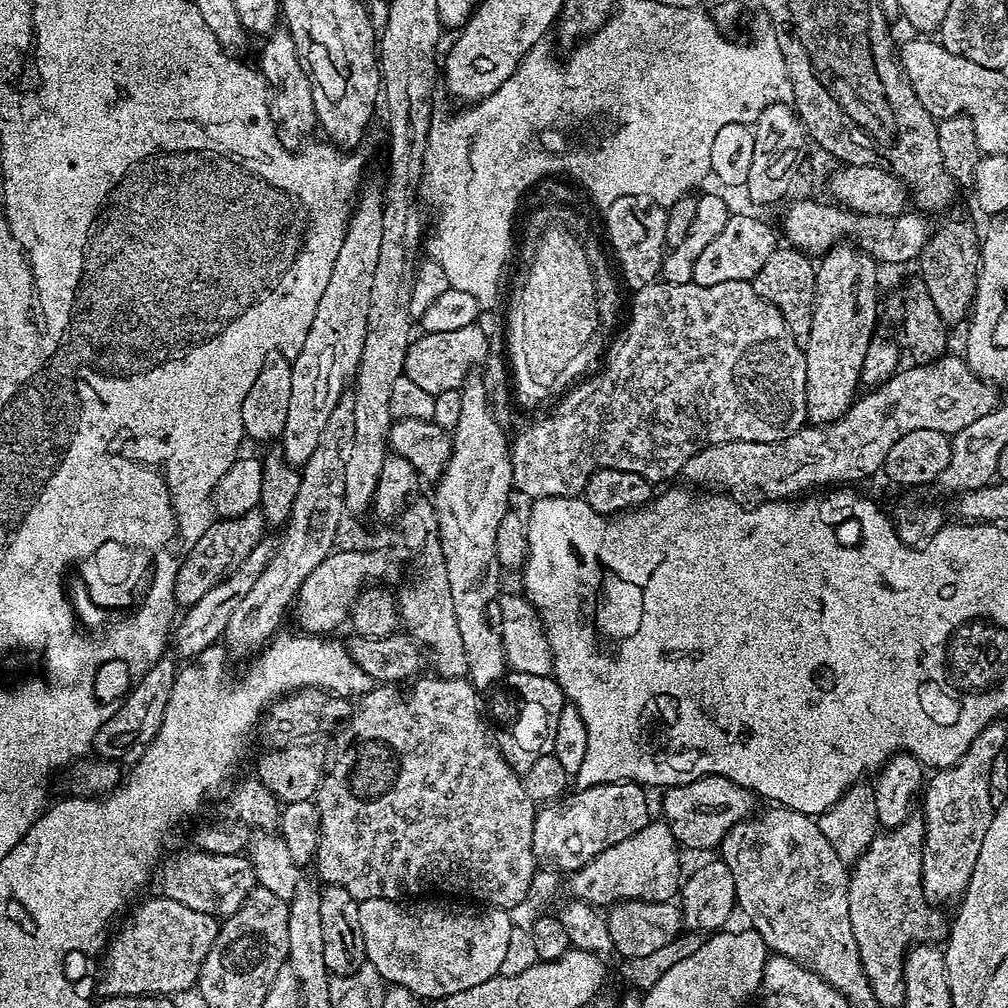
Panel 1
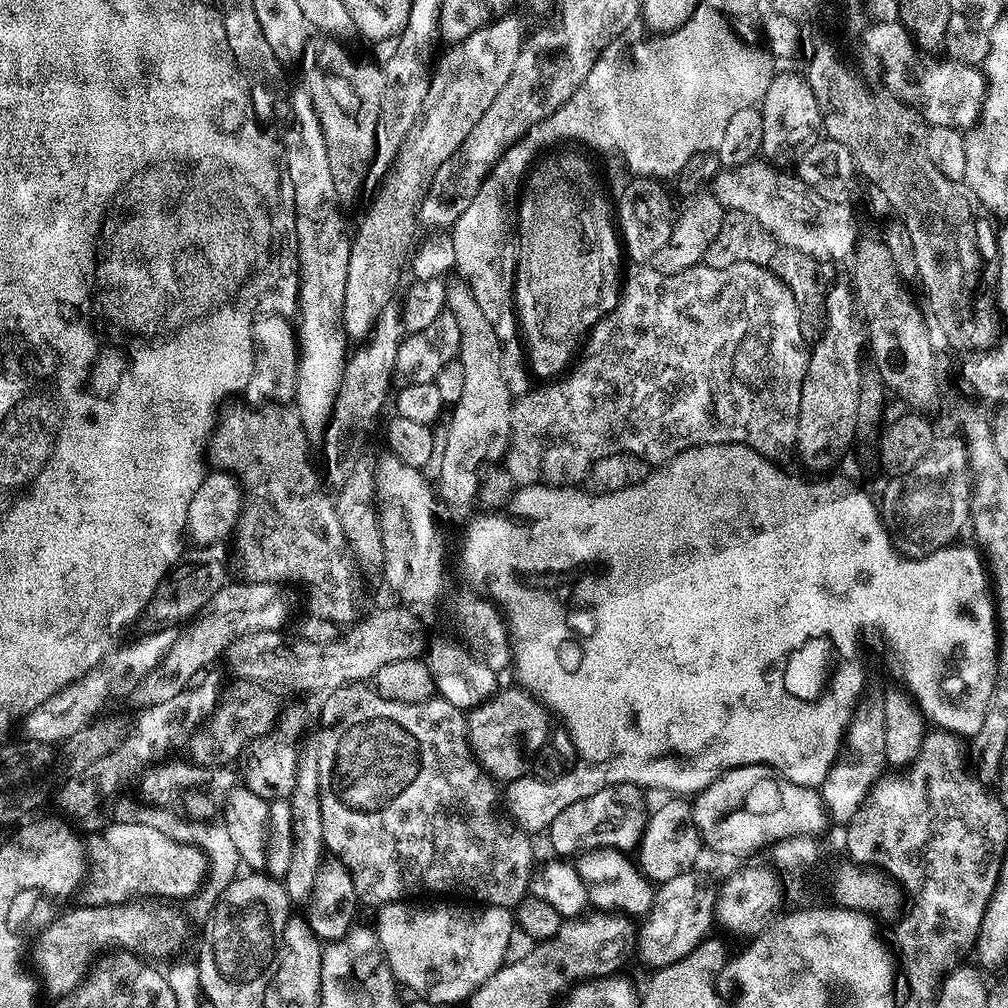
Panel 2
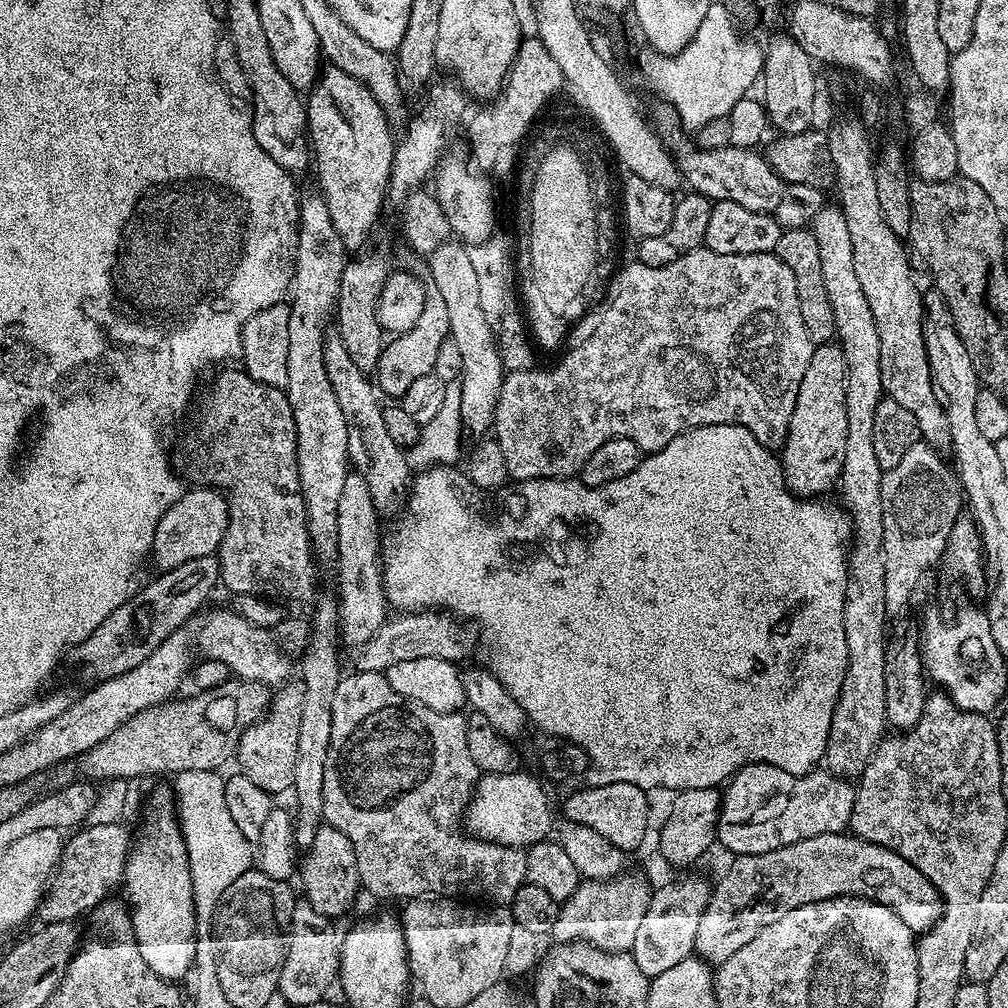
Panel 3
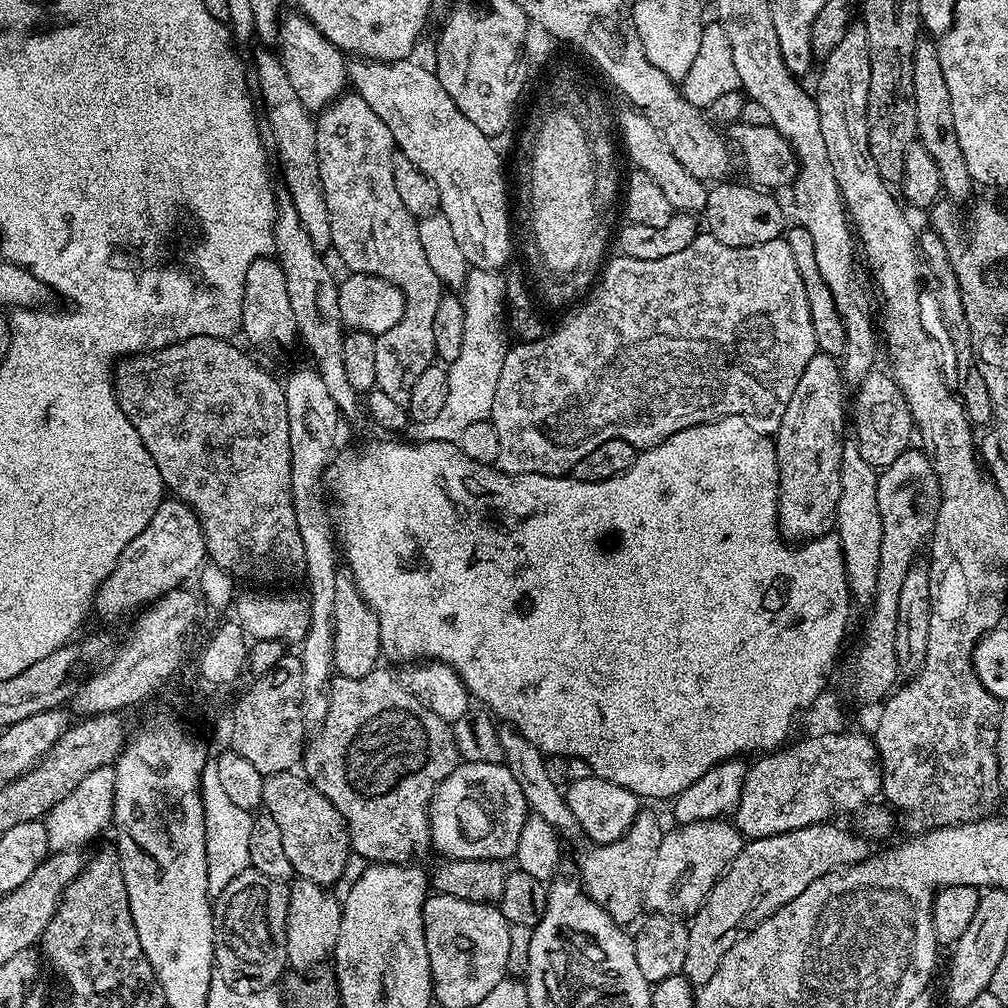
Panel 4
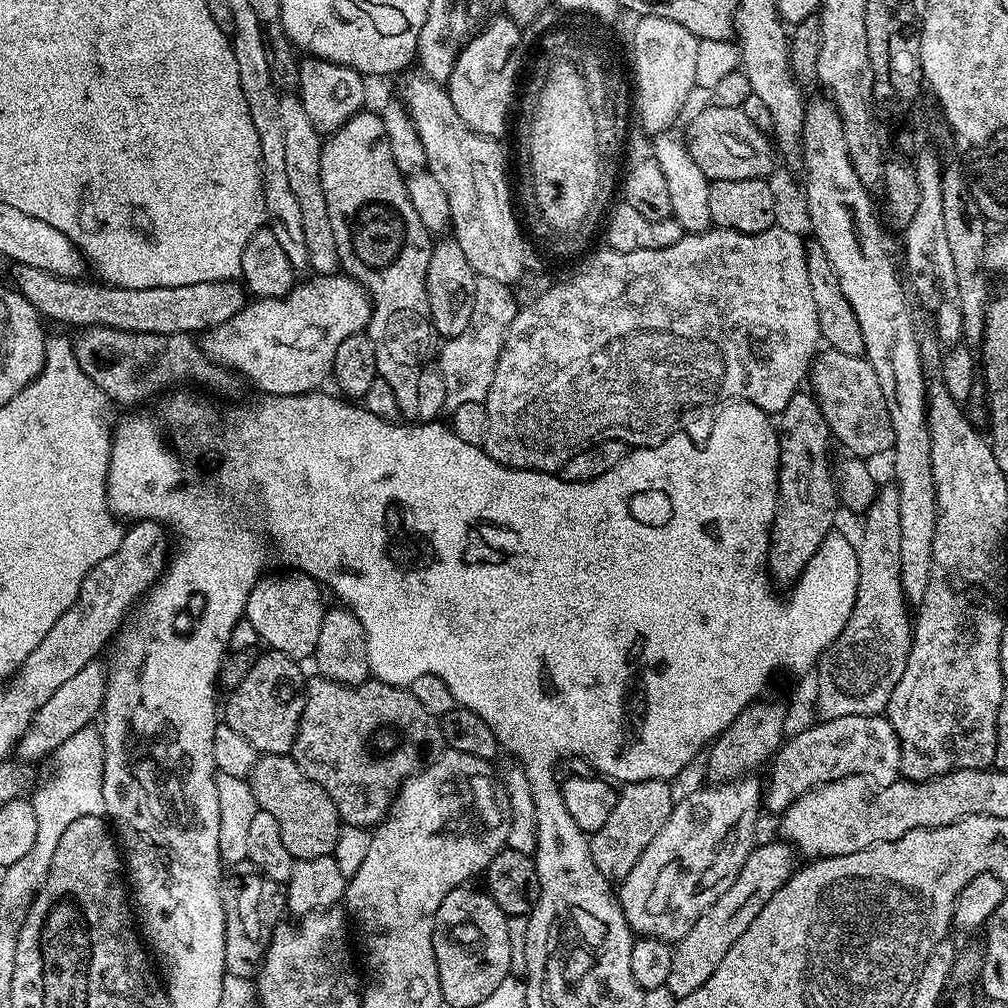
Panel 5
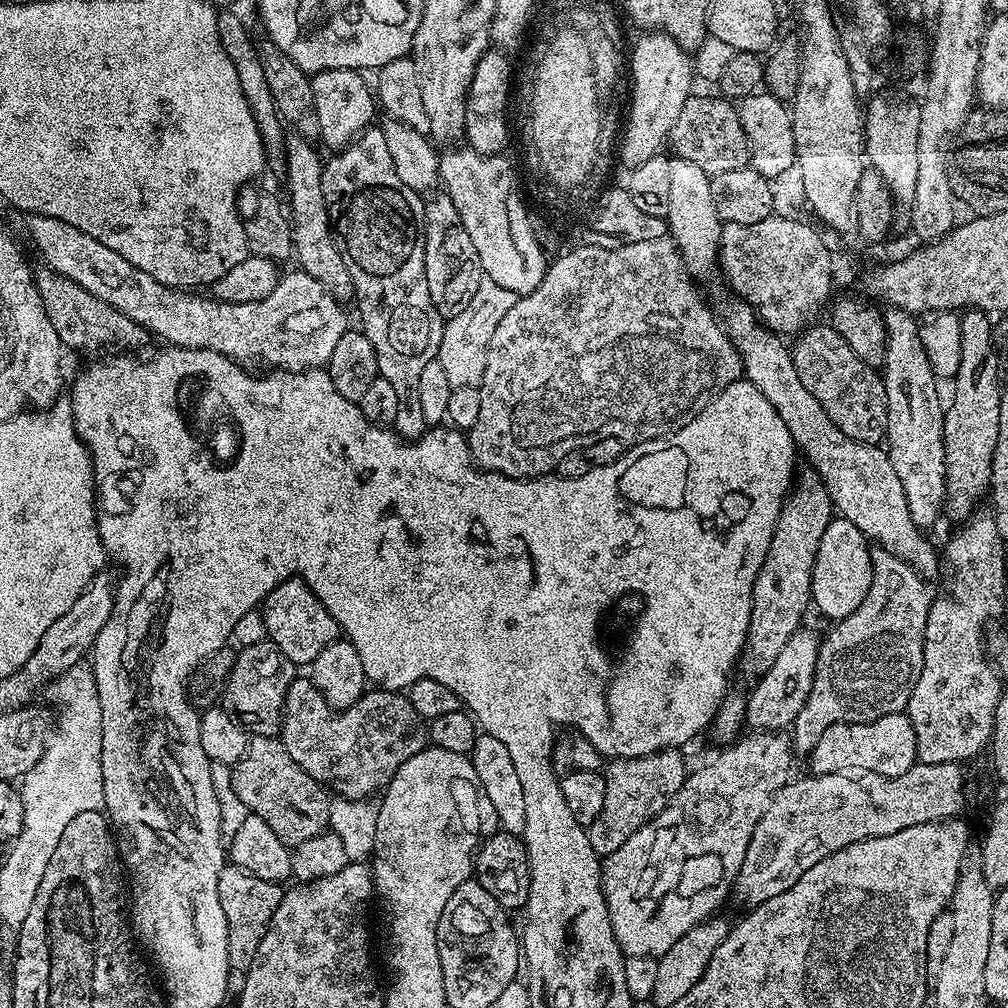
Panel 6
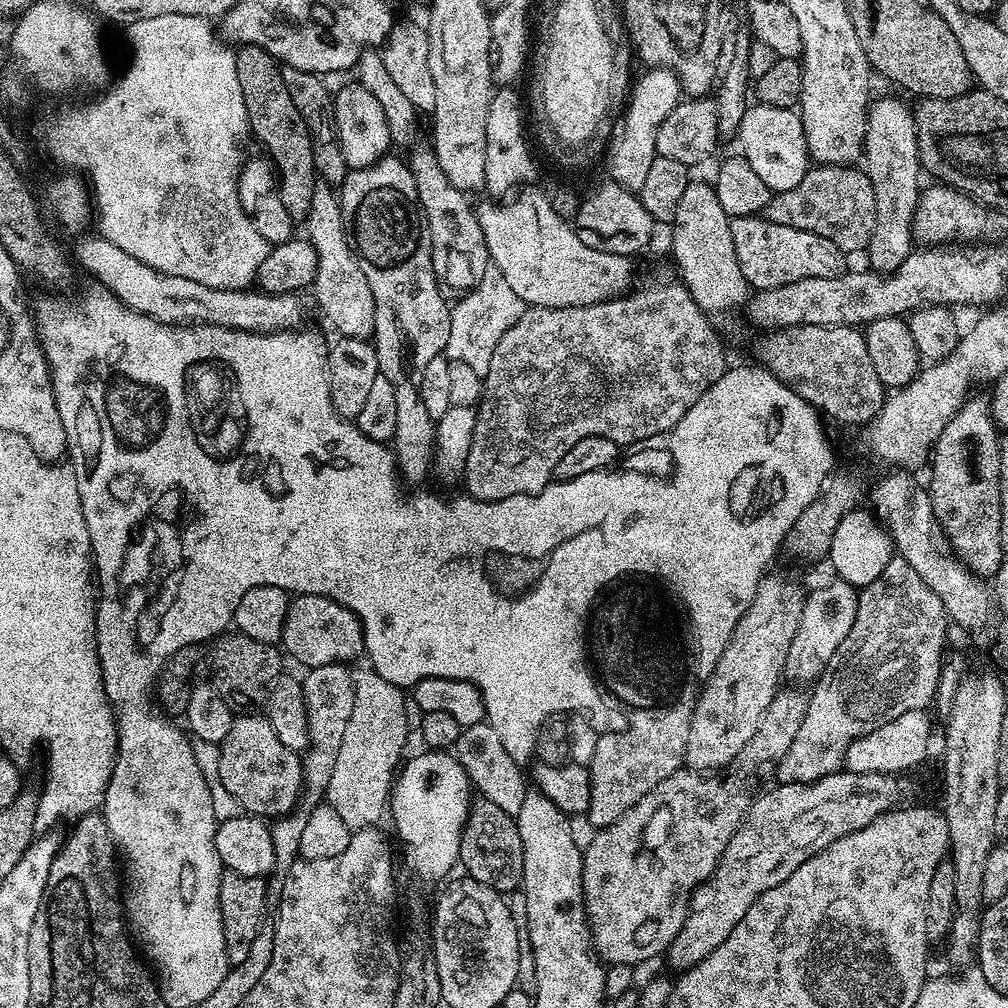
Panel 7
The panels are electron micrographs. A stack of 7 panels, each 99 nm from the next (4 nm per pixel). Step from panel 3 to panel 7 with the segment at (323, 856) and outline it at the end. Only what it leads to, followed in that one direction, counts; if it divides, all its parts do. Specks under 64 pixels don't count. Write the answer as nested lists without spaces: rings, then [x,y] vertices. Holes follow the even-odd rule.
[[[240,714],[233,719],[230,734],[226,734],[218,746],[220,761],[216,764],[216,772],[220,775],[221,786],[245,813],[279,818],[288,815],[300,803],[304,791],[304,766],[297,753],[282,746],[267,718],[256,715],[260,714]]]

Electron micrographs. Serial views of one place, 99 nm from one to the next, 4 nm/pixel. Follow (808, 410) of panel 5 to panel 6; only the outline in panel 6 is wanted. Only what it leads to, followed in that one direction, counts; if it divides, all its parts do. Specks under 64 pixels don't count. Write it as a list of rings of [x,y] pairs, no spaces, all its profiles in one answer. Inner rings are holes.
[[[804,466],[795,473],[794,483],[783,501],[779,505],[778,515],[772,526],[770,538],[770,550],[766,550],[766,558],[762,562],[762,570],[758,570],[758,578],[754,582],[752,591],[752,613],[750,614],[750,626],[748,627],[748,642],[744,645],[742,653],[742,668],[752,675],[752,678],[763,676],[764,672],[774,666],[778,654],[786,650],[786,642],[796,632],[801,631],[804,615],[812,604],[812,575],[814,574],[814,562],[818,554],[818,542],[822,542],[822,534],[826,534],[826,526],[834,519],[832,499],[826,490],[826,486],[820,480],[820,475],[810,466]]]

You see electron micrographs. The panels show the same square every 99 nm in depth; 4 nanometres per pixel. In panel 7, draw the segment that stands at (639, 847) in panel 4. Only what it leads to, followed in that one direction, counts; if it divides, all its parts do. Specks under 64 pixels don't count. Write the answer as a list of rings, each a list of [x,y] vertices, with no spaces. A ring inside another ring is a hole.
[[[682,711],[670,716],[639,716],[634,718],[622,732],[606,732],[598,738],[598,747],[594,749],[594,758],[587,765],[590,774],[590,806],[586,820],[593,824],[593,829],[610,827],[622,818],[642,798],[646,798],[662,782],[685,767],[686,734],[690,734],[692,713]]]

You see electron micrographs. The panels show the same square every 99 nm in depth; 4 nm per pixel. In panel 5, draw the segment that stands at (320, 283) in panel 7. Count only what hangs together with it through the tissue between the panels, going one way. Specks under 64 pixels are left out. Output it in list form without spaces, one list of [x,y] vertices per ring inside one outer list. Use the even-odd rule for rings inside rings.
[[[281,95],[278,106],[282,117],[286,142],[286,175],[298,207],[302,209],[302,230],[306,234],[308,268],[321,276],[331,276],[341,271],[338,246],[334,242],[334,230],[330,226],[330,210],[326,210],[326,194],[322,194],[322,133],[306,115],[306,106],[299,95]]]

